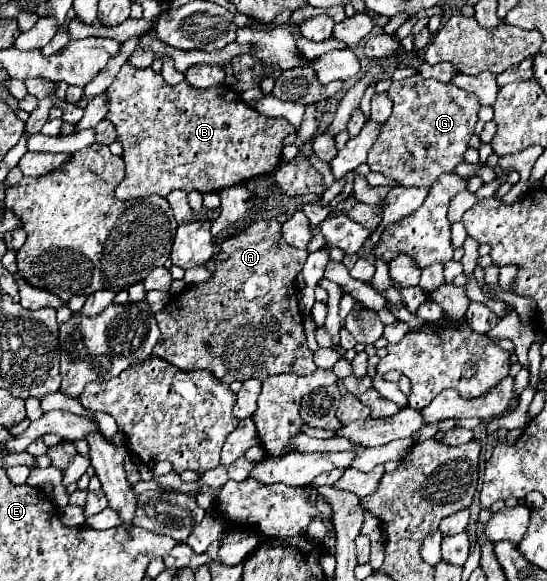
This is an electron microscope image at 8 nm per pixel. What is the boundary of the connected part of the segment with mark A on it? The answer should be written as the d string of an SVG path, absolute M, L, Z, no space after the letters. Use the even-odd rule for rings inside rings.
M267 214L239 236L225 240L215 256L213 276L187 286L155 314L161 338L153 348L153 356L181 370L209 370L227 384L233 380L245 382L249 378L265 380L281 372L309 376L317 370L303 332L295 284L309 252L291 248L281 238L279 220L279 214ZM271 318L279 322L279 340L273 338L269 328L267 320Z

